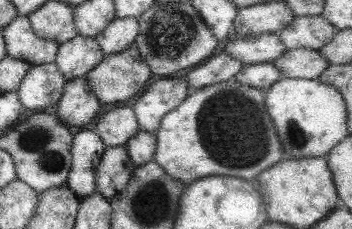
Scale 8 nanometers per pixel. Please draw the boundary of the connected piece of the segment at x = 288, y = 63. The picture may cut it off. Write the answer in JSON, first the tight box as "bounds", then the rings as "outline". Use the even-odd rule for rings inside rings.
{"bounds":[271,48,329,80],"outline":[[[309,48],[286,50],[271,63],[282,77],[305,80],[316,80],[329,65],[318,50]]]}

